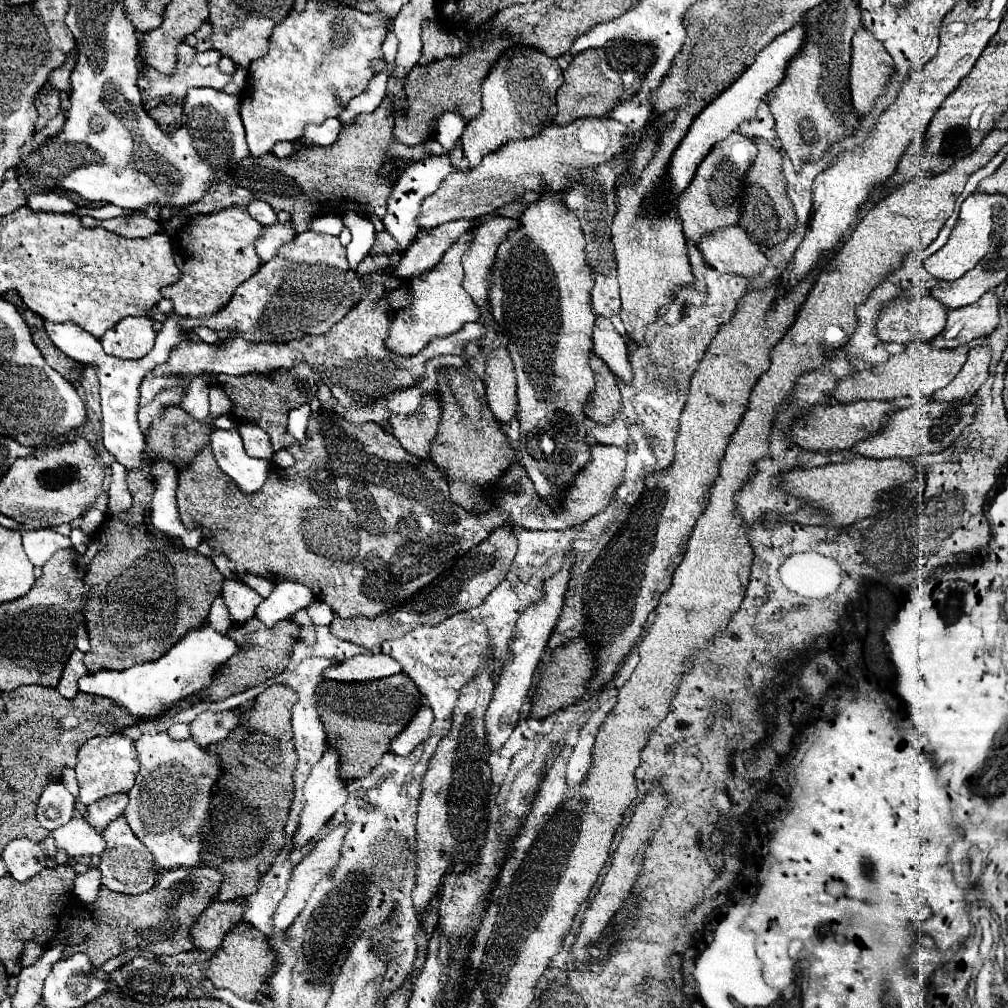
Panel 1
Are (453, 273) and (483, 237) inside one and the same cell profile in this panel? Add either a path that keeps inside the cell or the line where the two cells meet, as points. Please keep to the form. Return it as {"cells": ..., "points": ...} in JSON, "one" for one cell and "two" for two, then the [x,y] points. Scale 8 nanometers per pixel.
{"cells":"two","points":[[472,233],[473,238],[471,238],[469,250],[461,258],[464,270],[462,285],[480,311]]}

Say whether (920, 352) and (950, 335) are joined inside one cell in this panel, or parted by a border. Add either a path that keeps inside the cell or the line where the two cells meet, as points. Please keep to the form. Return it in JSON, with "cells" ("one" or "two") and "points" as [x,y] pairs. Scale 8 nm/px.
{"cells":"two","points":[[929,342],[929,344],[932,347],[935,347],[936,349],[956,349],[956,347],[961,347],[962,345],[970,345]]}

